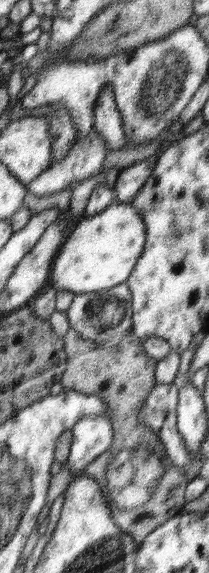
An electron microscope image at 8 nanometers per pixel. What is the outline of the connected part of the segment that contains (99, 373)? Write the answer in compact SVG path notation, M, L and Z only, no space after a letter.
M129 333L118 345L105 347L100 343L91 351L68 359L66 363L66 370L61 379L63 389L102 398L104 404L106 404L108 417L113 424L112 434L114 434L114 437L112 437L110 449L108 449L104 455L100 455L96 460L93 460L86 466L81 474L72 474L65 468L51 478L45 503L46 509L44 511L46 514L49 514L48 508L52 506L56 498L58 498L62 492L66 492L69 484L76 477L88 475L98 483L101 490L104 486L108 487L111 493L109 501L112 503L114 509L112 514L114 523L120 527L123 533L129 534L129 536L134 539L135 545L138 548L140 542L142 542L148 534L161 524L166 523L172 516L179 514L182 508L187 504L183 494L186 480L180 475L180 468L172 466L165 472L163 469L162 473L162 468L160 472L160 465L155 465L159 467L156 471L154 469L150 470L147 465L147 459L151 454L151 450L159 445L160 448L162 448L160 438L155 433L150 432L149 427L146 426L140 418L140 406L144 404L144 400L146 400L146 396L150 394L150 390L154 389L154 386L156 386L155 369L157 360L145 353L143 341L140 338Z

